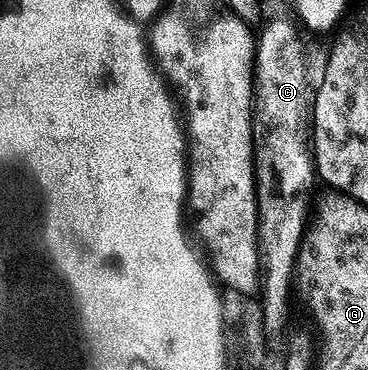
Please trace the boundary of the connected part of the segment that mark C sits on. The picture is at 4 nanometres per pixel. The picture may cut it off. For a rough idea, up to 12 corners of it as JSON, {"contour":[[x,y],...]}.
{"contour":[[266,23],[261,57],[265,152],[253,178],[315,180],[311,121],[326,57],[300,31]]}

